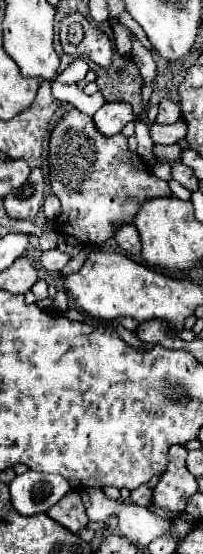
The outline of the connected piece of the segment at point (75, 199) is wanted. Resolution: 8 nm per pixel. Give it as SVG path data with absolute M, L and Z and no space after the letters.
M72 109L56 123L56 127L52 129L48 147L50 147L50 151L48 151L50 187L52 187L52 193L62 201L62 213L56 219L56 229L62 235L74 237L82 245L100 245L100 243L108 241L112 237L114 225L116 223L124 225L124 223L132 221L134 215L138 213L142 201L146 201L150 197L158 197L158 195L170 195L168 183L162 179L156 179L146 169L142 159L128 149L128 139L122 133L118 133L114 137L102 135L96 129L92 117L80 113L78 109Z

